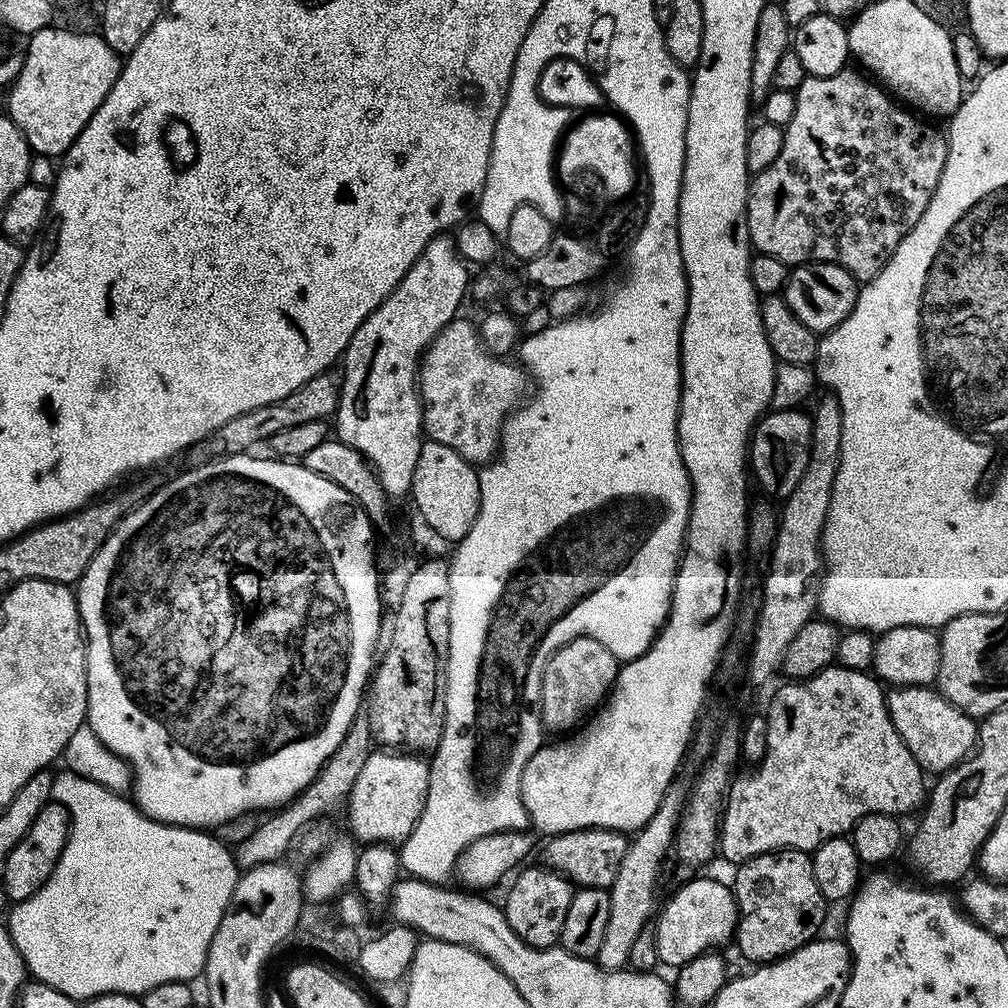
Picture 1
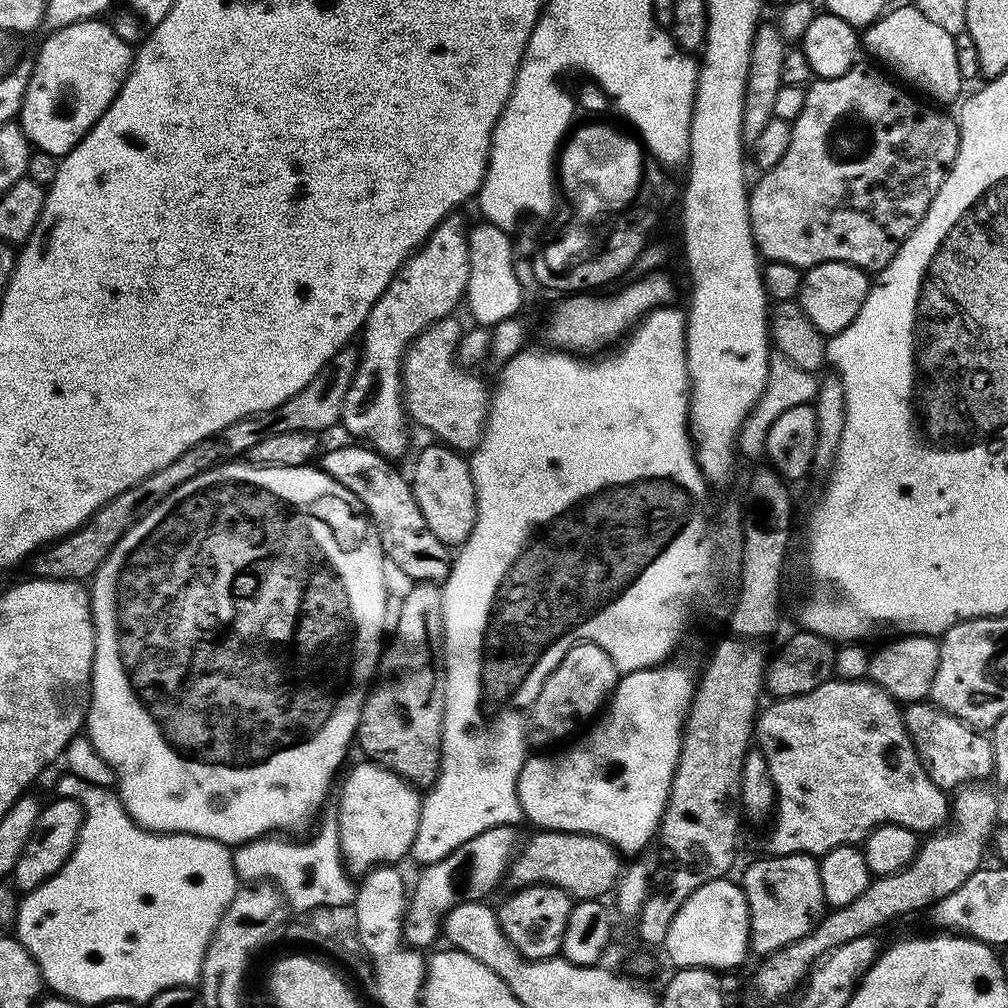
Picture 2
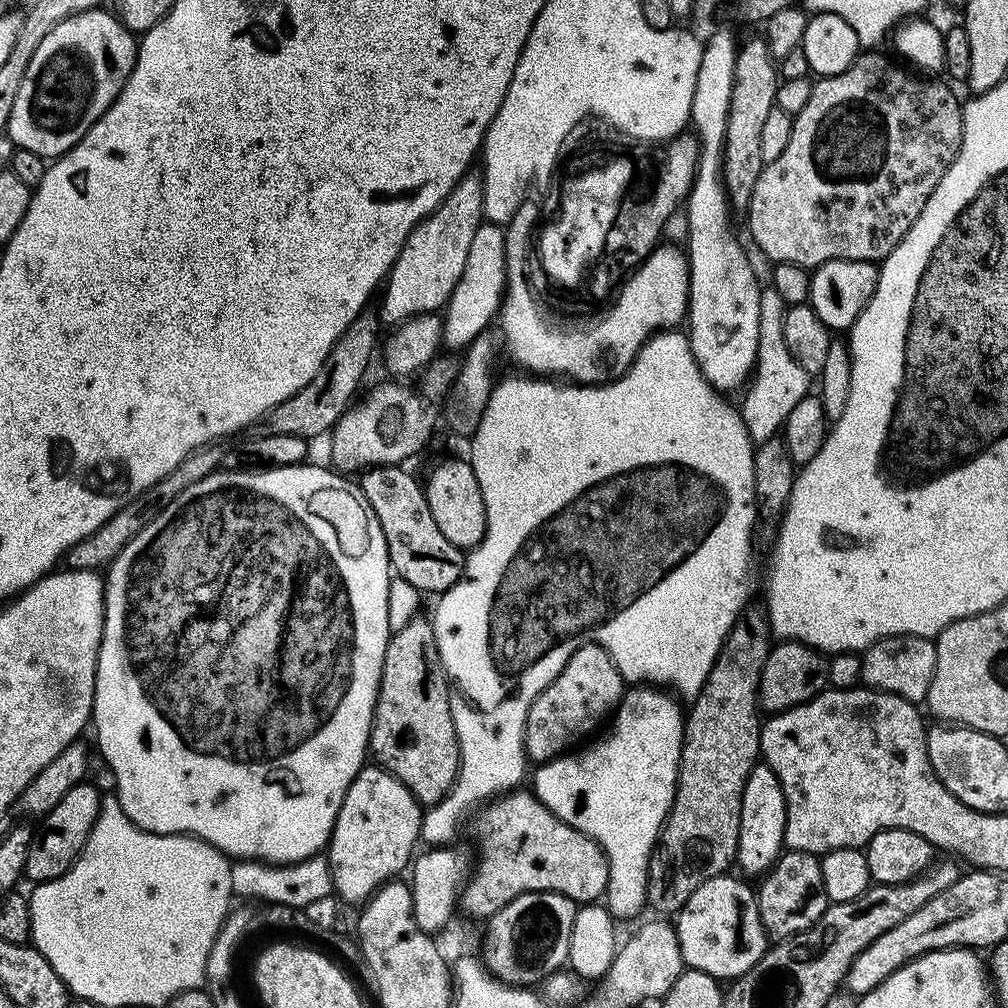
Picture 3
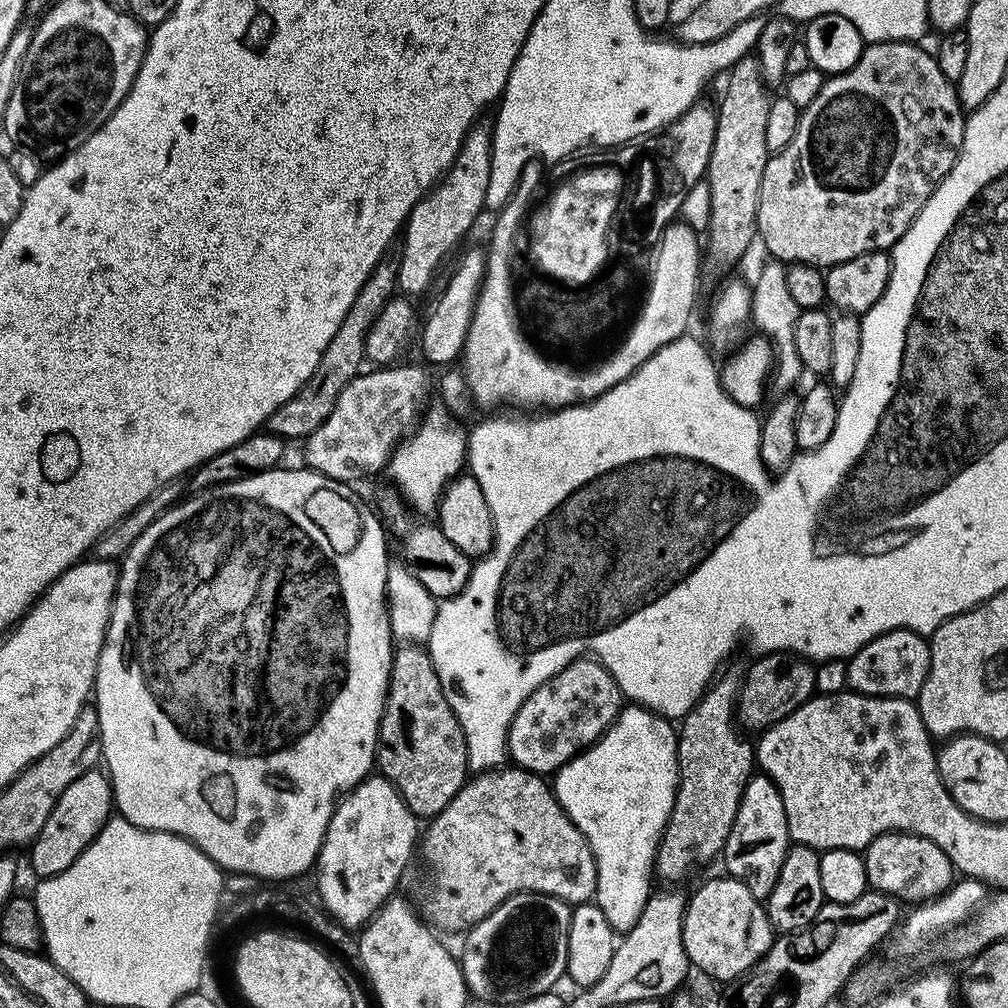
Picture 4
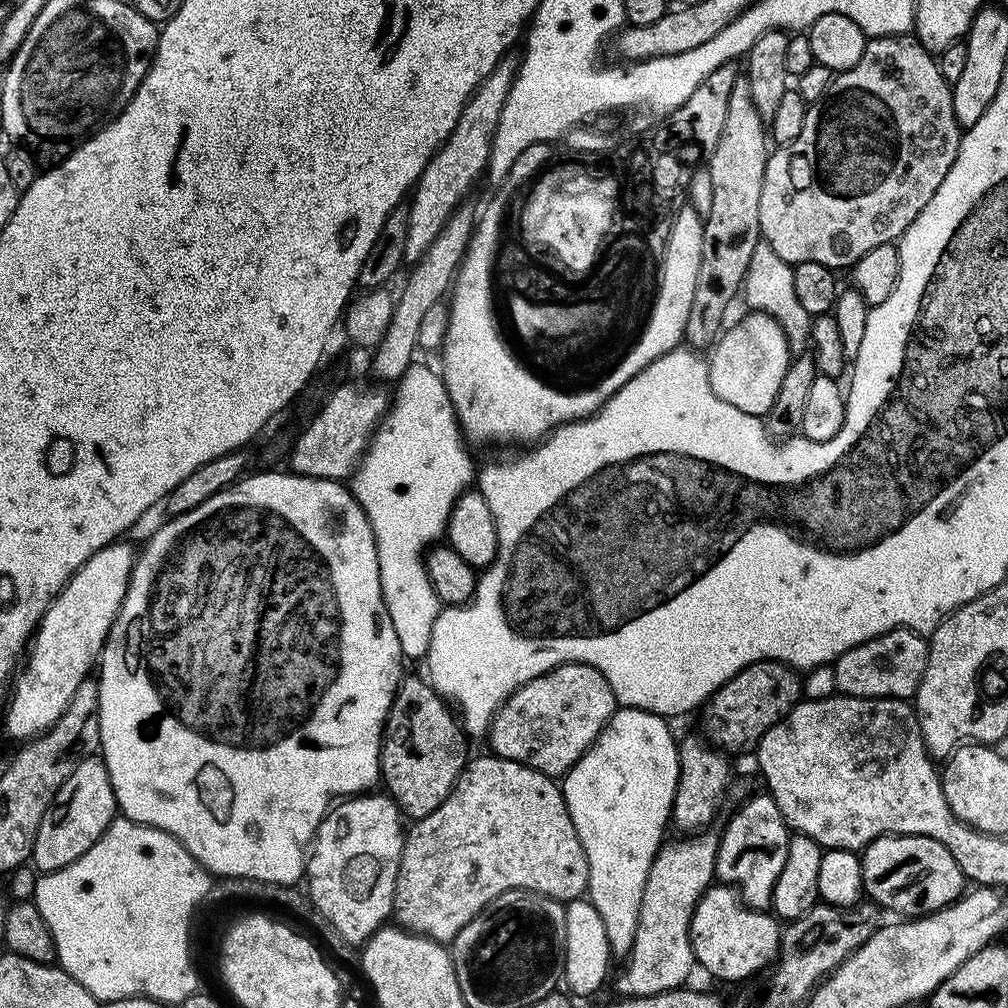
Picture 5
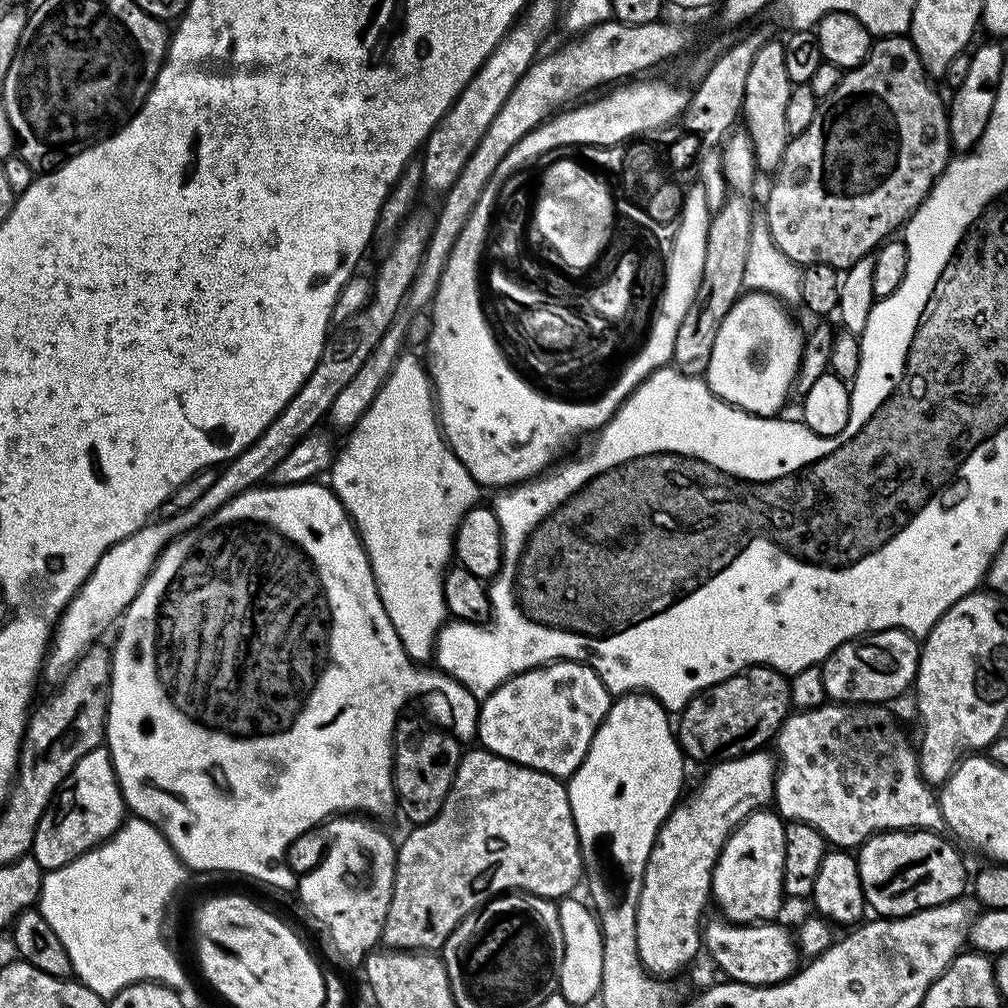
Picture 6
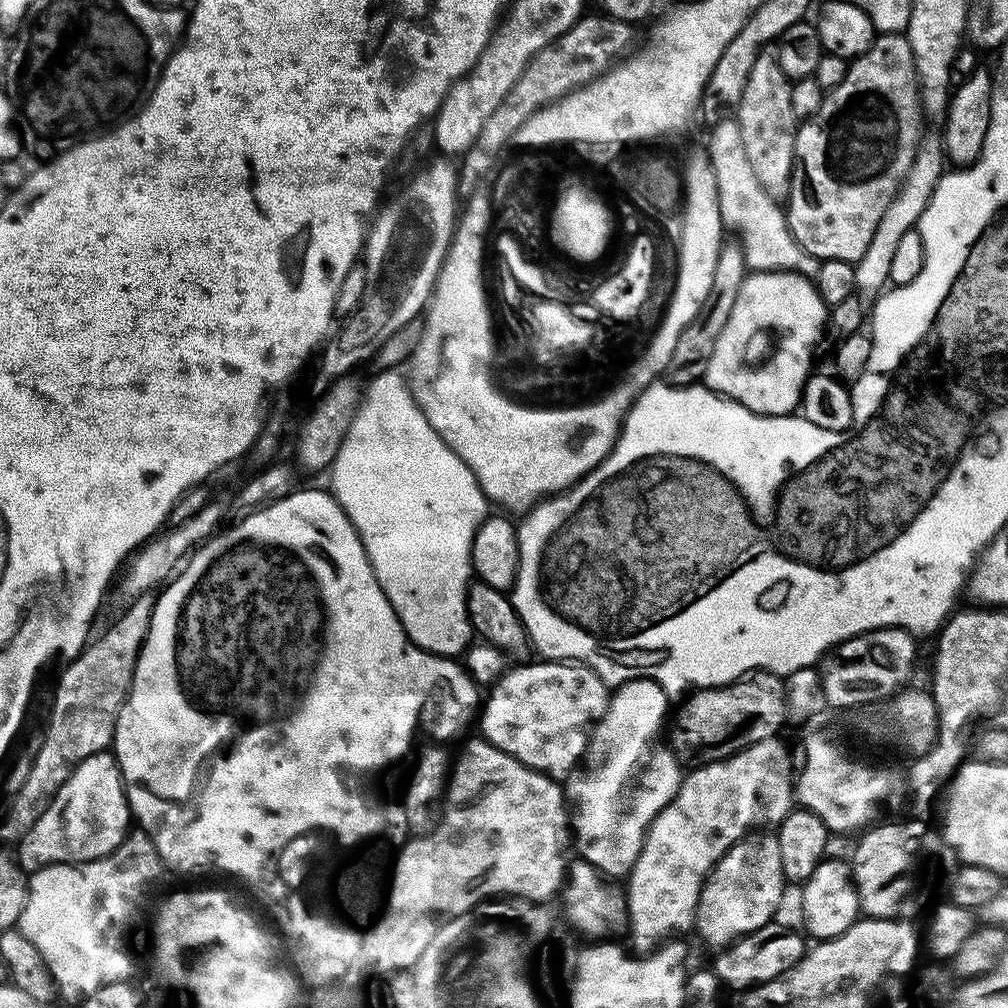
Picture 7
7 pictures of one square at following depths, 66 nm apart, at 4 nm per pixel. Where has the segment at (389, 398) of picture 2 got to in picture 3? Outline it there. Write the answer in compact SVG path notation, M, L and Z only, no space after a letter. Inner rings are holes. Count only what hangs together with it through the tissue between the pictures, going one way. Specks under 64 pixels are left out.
M465 174L454 186L454 190L450 190L447 198L429 216L420 221L416 229L406 238L398 258L392 263L392 268L386 277L386 287L383 289L384 305L378 308L379 319L385 325L388 323L388 326L395 326L409 316L420 316L423 312L435 313L443 309L451 298L451 292L465 269L470 242L473 241L475 231L484 220L484 182L479 175L472 175Z

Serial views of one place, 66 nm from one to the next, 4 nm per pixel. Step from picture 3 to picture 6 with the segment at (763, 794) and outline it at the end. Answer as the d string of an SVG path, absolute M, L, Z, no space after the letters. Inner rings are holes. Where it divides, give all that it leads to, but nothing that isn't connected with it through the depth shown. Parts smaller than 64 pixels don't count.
M757 810L751 812L744 823L739 824L724 844L724 849L716 859L716 869L712 871L711 895L716 896L720 907L719 915L733 924L758 924L777 919L780 907L786 903L784 895L784 859L786 858L785 821L775 811Z

